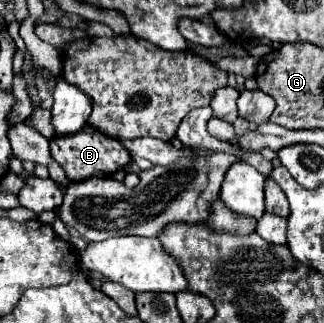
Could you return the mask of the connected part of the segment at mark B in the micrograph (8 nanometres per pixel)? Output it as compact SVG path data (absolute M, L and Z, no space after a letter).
M86 127L74 135L54 137L50 141L50 153L52 153L52 159L64 169L68 181L86 181L90 177L110 177L132 161L130 153L126 153L120 141L110 139L100 131L94 131L94 127Z

